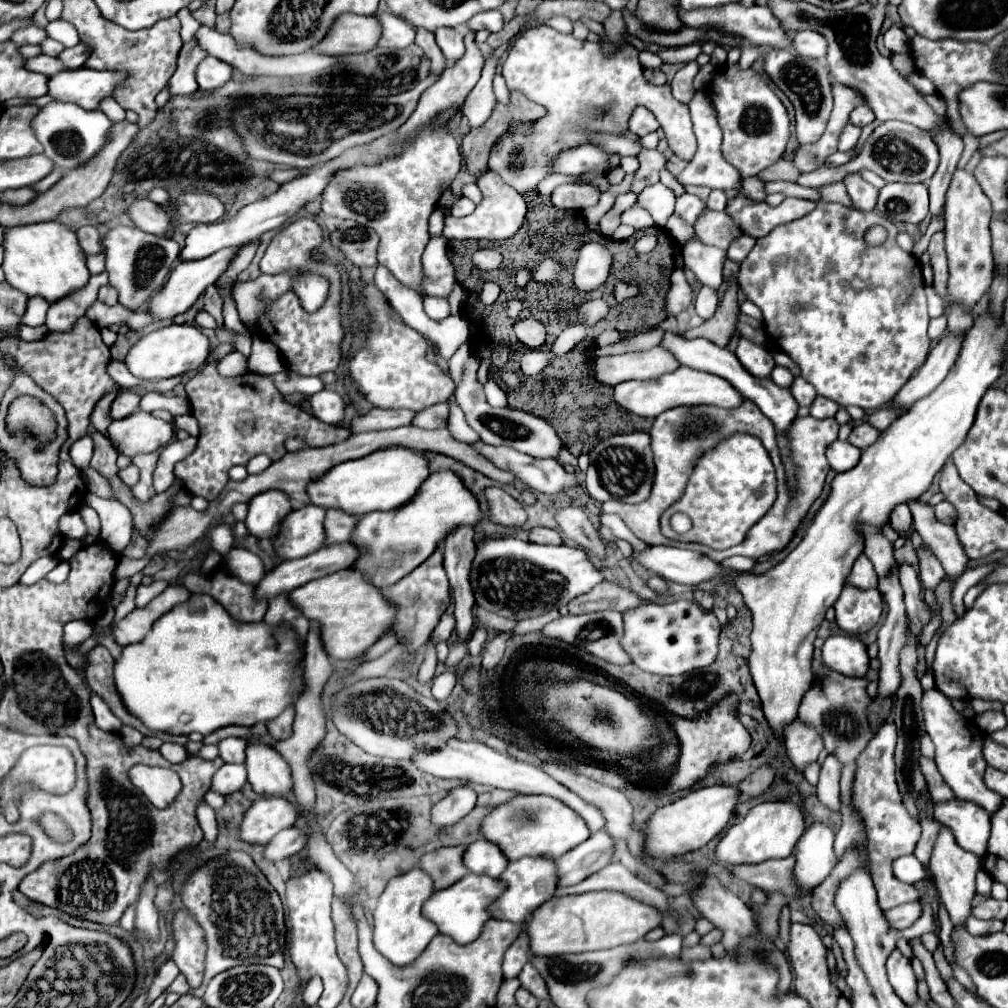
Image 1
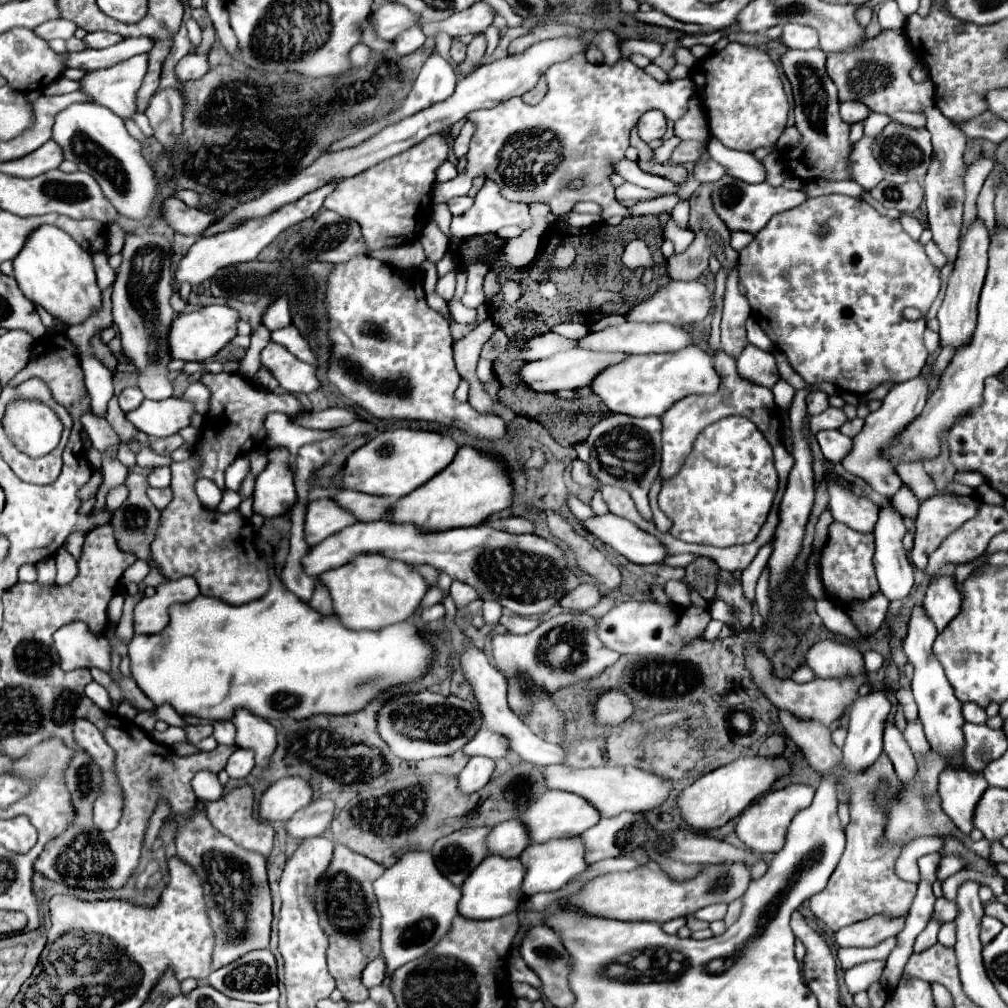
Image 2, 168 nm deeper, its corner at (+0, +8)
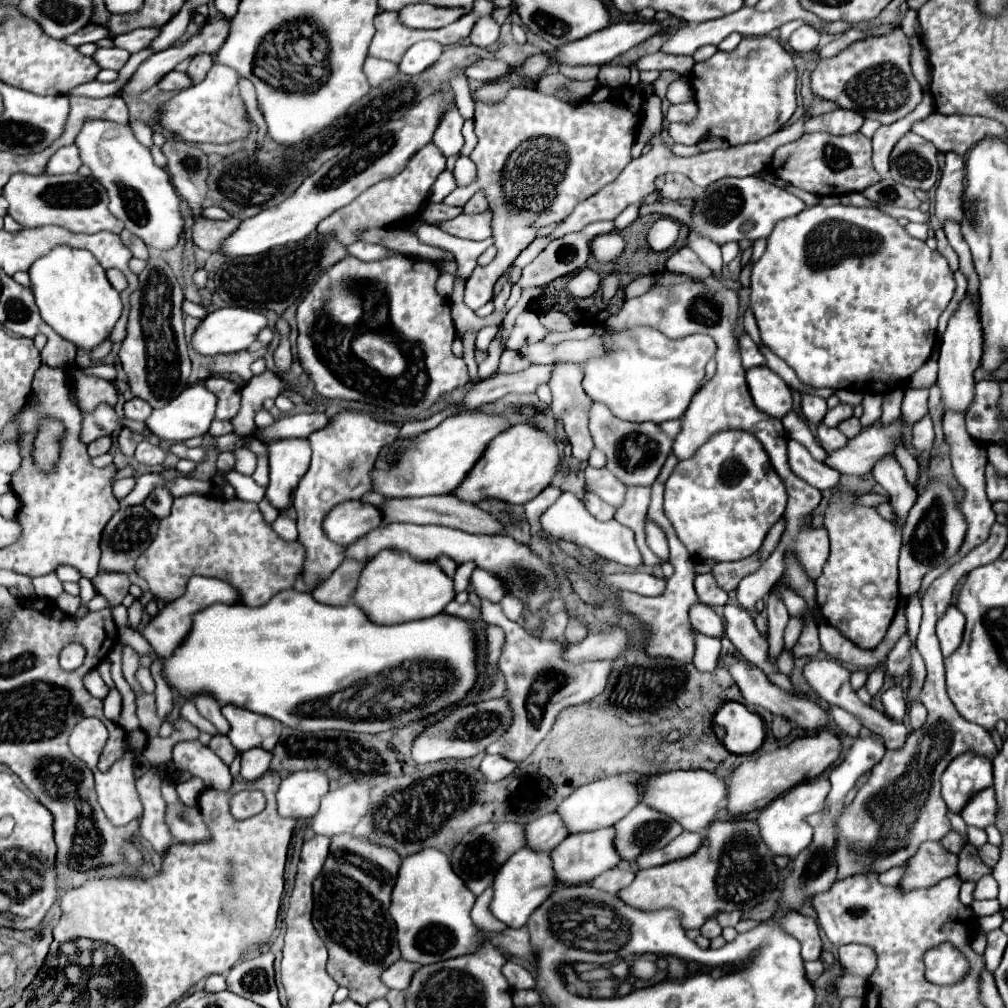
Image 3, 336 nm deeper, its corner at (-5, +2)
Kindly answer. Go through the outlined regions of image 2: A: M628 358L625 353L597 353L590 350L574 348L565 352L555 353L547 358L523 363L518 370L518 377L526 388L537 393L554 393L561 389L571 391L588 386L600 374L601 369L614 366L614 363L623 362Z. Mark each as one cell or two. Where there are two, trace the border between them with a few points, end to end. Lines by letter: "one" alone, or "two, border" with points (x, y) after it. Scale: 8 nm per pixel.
A: one

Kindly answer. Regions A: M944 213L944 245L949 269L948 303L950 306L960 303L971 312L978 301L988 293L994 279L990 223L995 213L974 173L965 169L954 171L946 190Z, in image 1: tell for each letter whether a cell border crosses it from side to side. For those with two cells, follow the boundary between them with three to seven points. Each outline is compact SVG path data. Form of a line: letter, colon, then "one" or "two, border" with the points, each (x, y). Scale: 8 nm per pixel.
A: one

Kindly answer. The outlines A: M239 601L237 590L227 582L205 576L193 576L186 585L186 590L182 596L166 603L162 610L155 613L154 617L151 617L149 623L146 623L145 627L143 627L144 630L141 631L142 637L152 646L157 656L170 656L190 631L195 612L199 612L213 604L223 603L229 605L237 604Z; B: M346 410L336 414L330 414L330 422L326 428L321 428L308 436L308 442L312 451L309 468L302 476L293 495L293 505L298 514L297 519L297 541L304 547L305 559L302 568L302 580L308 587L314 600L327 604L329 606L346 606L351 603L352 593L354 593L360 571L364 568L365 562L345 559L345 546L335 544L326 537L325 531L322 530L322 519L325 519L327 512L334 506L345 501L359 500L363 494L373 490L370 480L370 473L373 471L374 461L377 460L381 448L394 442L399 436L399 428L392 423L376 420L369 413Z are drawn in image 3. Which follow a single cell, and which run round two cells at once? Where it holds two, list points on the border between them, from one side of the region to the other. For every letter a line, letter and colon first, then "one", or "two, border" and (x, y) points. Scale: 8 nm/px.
A: one
B: two, border (344, 558), (331, 574), (310, 592)

